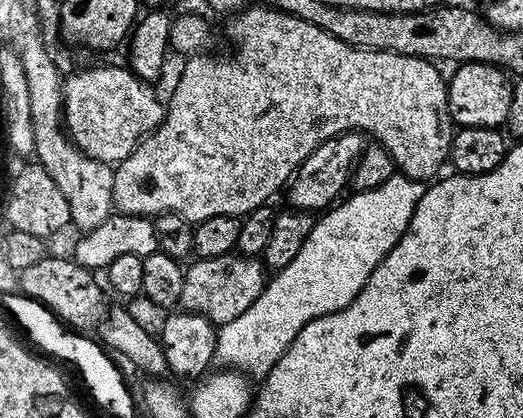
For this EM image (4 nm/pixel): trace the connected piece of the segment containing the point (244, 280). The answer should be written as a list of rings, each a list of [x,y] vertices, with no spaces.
[[[237,258],[201,259],[193,268],[188,268],[185,277],[184,302],[200,314],[208,315],[217,325],[234,323],[240,315],[247,313],[247,309],[259,301],[267,286],[267,268],[260,258]]]

